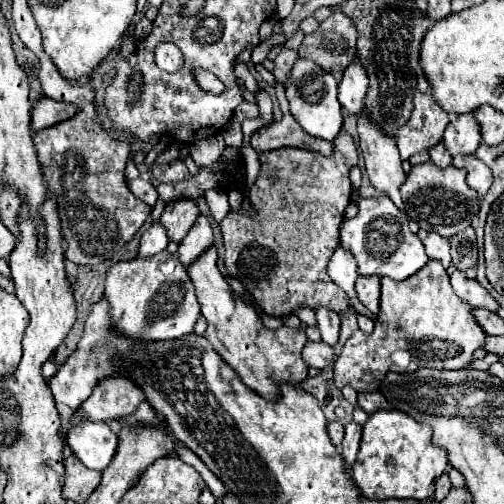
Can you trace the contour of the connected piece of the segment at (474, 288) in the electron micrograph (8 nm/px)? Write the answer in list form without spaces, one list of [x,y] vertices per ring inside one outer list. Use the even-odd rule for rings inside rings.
[[[455,271],[451,275],[451,285],[455,289],[455,293],[465,301],[469,303],[471,307],[485,307],[489,311],[497,311],[499,309],[499,303],[487,293],[487,289],[475,281],[475,279],[467,279],[463,271]]]

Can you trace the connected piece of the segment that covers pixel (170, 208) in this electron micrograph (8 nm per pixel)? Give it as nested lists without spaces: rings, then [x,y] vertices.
[[[183,199],[183,201],[169,203],[161,215],[161,223],[163,223],[163,229],[167,231],[169,241],[181,243],[187,231],[193,227],[197,215],[199,215],[199,209],[193,201]]]

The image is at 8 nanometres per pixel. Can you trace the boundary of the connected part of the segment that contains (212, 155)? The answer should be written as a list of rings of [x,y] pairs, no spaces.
[[[217,134],[189,145],[190,156],[198,168],[207,168],[214,164],[226,147],[223,136]]]

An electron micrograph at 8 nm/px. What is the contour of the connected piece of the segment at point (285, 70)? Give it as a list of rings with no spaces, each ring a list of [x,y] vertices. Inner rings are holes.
[[[283,49],[283,51],[277,55],[273,75],[275,75],[275,79],[277,79],[281,85],[285,85],[287,75],[291,75],[291,67],[295,65],[295,59],[297,59],[297,57],[299,57],[299,55],[297,55],[297,51],[293,51],[293,49]]]

